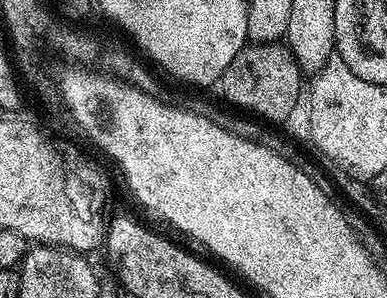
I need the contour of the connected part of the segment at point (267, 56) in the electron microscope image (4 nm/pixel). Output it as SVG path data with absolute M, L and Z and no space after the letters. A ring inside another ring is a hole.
M276 42L247 44L227 64L219 79L221 94L230 102L230 107L248 112L269 124L277 124L293 114L301 98L303 71L288 45Z

